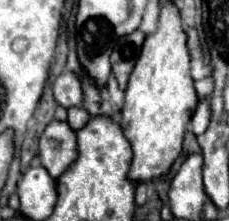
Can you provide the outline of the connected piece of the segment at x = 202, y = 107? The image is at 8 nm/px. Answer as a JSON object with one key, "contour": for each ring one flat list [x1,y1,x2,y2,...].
{"contour":[[201,100,197,104,197,110,193,112,193,118,191,118,191,132,193,134,203,134,207,128,209,128,209,120,211,120,211,110,209,110,209,102,207,100]]}

